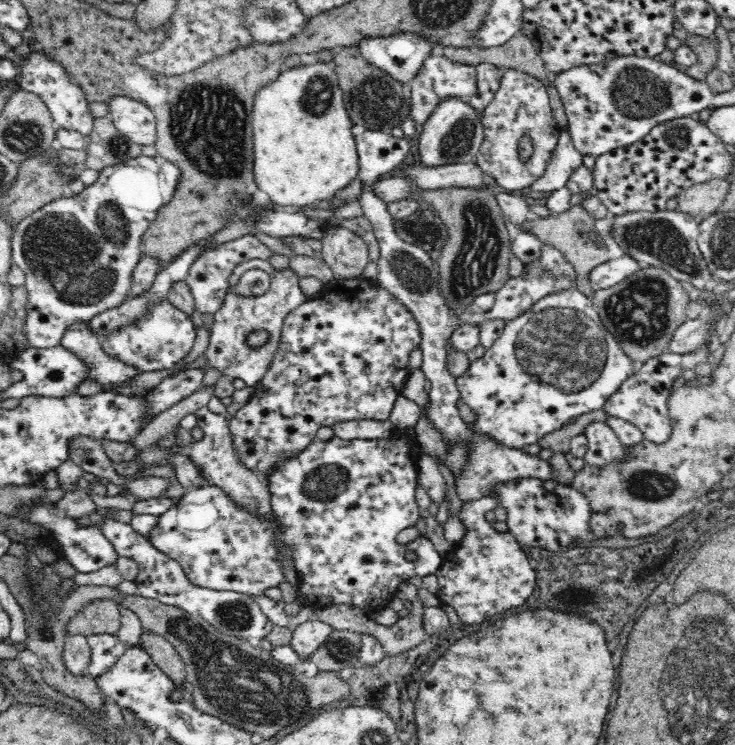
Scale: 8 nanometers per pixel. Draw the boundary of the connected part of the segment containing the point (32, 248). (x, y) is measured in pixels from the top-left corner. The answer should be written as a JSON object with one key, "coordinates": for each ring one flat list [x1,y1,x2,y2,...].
{"coordinates":[[158,154,153,157,140,155,136,158,126,160,114,166,107,166,99,171,99,177,91,184,86,185,85,189,81,193,76,195,68,193,62,198,52,200,48,204,36,209,32,214,22,218,18,224,13,228,11,238,11,260,13,265,18,266,25,275,25,289,28,291,28,304,26,304,26,322,24,322,24,337,28,337,28,343,30,348,50,348,61,344,61,338,64,331,80,321,92,320,97,314,104,312,108,309,115,309,120,306,127,298,127,294,131,285,132,274,136,266,139,264,142,258,142,244,144,233,147,232,151,222,155,221,158,216,158,212,164,206,172,200,176,187,179,186,178,180,180,180,180,167]]}

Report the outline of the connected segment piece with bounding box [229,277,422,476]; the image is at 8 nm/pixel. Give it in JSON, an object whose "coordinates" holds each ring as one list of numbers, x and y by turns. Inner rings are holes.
{"coordinates":[[364,277,351,279,332,279,323,285,322,290,314,298,297,306,284,318,281,330,281,339,272,359,268,372,258,385,254,385,254,392,250,400,229,420,229,431,236,449,240,465,246,465,250,471,258,475,266,476,269,471,274,471,282,460,298,456,302,450,308,448,308,444,316,436,319,428,332,426,336,422,344,420,388,419,396,396,401,394,404,388,404,380,408,378,408,357,414,348,419,348,422,342,421,328,413,317,413,314,392,294,389,293,378,281,370,282]]}

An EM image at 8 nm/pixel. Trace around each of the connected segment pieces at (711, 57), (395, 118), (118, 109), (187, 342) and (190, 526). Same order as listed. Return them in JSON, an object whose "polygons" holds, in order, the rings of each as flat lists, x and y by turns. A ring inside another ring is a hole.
{"polygons":[[[688,34,685,44,694,51,697,57,697,63,688,67,686,75,704,82,706,76,717,66,719,59,718,38,716,36,701,38,694,34]],[[357,45,341,47,334,51,331,63,336,68,338,82,343,90,344,106,353,125,363,123,367,130,391,131,400,127,410,115,411,105,407,85,394,80,388,72,369,64,359,52]],[[124,95,112,96,107,104,108,117,121,134,140,146,156,143,156,120,147,105]],[[166,298,144,311,134,322,102,337,100,345,104,354,119,358,139,372,156,372,182,362,190,354,195,338,196,326,192,317,176,308]],[[218,486,186,490,173,508,159,516,148,538,158,551,180,563,186,577,199,587,264,596,268,588,286,582,274,545,275,539,283,541,280,523,275,516,270,521,244,511]]]}

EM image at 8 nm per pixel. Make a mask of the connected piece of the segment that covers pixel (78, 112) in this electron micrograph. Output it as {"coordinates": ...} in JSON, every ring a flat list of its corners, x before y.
{"coordinates":[[31,52,28,58,22,58,18,54,13,54,15,64,20,65,20,74,17,75,21,90,34,93,40,97,53,119,53,127,58,129,72,130,80,132,83,136,89,137,94,127,94,117,88,107,88,99,84,94,84,89,70,77,69,73,48,54,44,52]]}

